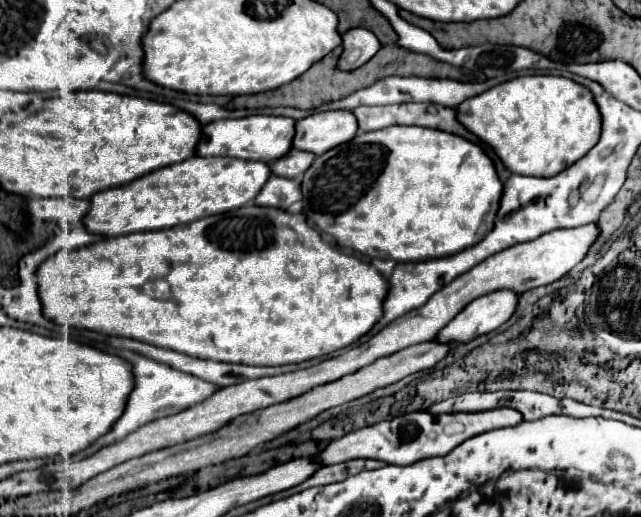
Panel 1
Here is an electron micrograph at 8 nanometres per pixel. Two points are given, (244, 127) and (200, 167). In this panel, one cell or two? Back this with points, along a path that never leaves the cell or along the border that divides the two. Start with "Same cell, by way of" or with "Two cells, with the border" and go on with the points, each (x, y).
Two cells, with the border (195, 155), (202, 156), (205, 158), (231, 157), (239, 160), (250, 160), (267, 163)

